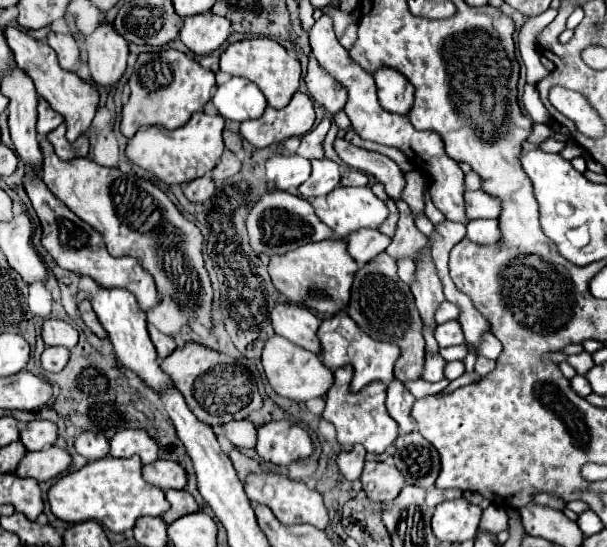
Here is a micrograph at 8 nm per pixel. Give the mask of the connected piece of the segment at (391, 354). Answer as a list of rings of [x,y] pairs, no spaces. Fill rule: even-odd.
[[[339,313],[339,315],[333,315],[329,319],[323,319],[323,323],[317,331],[317,339],[321,343],[323,363],[329,369],[335,371],[335,369],[345,367],[345,365],[351,365],[355,369],[355,375],[353,375],[353,381],[351,381],[351,391],[357,393],[359,389],[363,389],[371,381],[383,381],[385,385],[393,381],[393,365],[399,357],[399,347],[393,345],[393,343],[381,343],[381,341],[375,341],[375,339],[367,337],[353,323],[353,319],[349,315]]]

